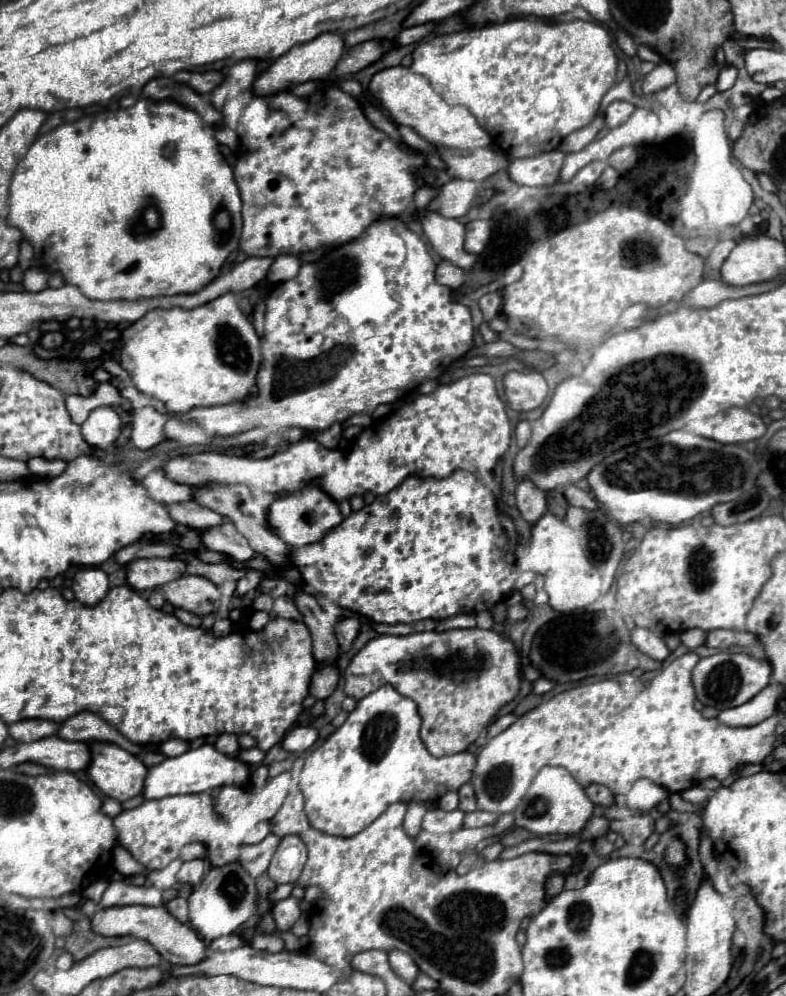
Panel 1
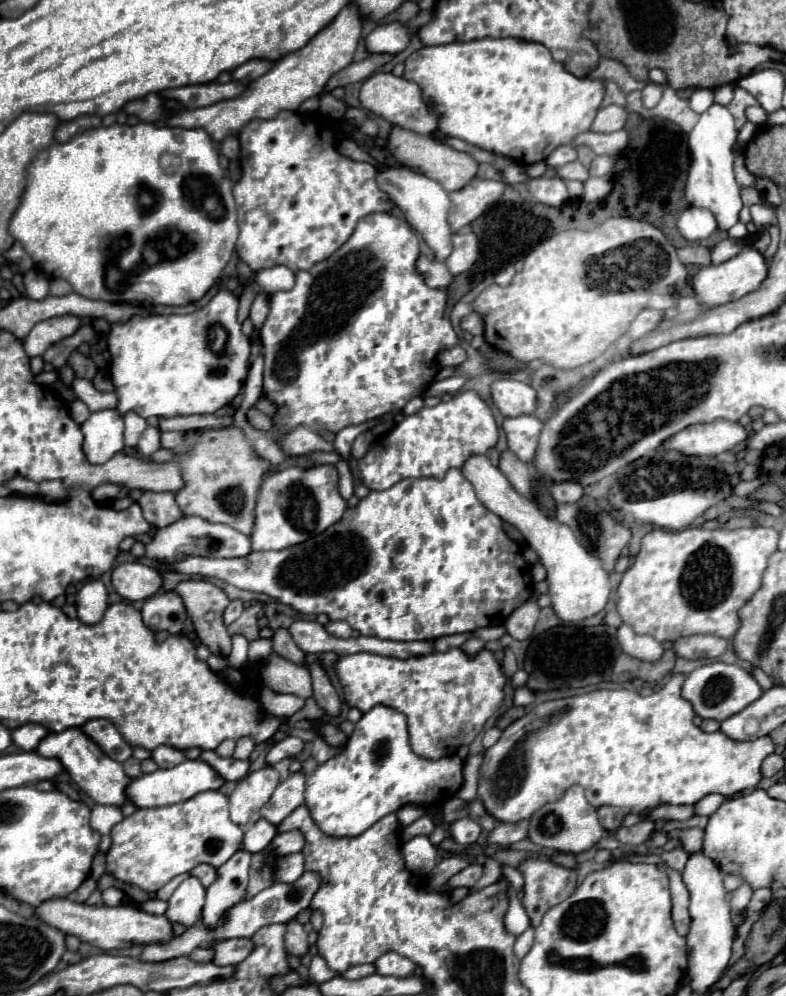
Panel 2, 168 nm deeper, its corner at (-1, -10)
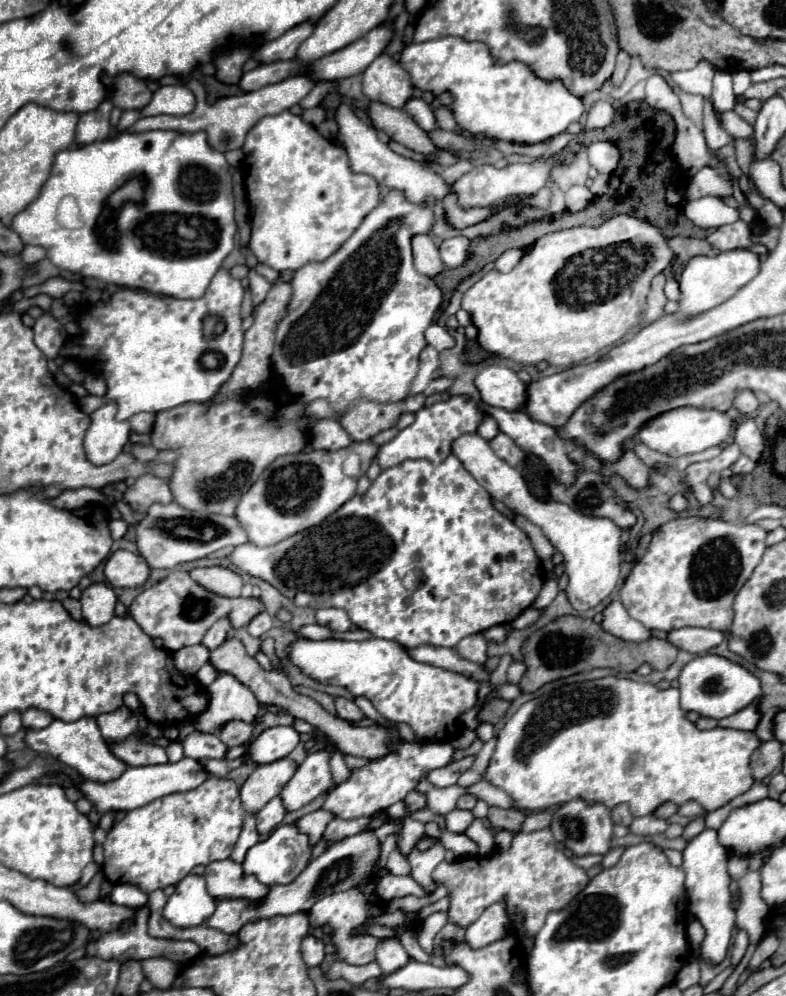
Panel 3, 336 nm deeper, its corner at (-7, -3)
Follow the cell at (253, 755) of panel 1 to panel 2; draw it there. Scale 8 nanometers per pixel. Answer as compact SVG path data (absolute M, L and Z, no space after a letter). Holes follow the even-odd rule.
M202 751L198 759L210 763L210 767L214 767L214 771L218 771L218 775L222 775L222 779L226 781L240 781L248 773L248 765L250 765L248 761L220 757L216 751Z

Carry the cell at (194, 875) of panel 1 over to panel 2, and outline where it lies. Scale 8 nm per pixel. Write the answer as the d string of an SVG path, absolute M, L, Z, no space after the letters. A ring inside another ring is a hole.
M188 877L168 899L168 909L164 915L170 919L170 923L192 927L202 915L204 897L206 889L202 887L202 883L196 877Z

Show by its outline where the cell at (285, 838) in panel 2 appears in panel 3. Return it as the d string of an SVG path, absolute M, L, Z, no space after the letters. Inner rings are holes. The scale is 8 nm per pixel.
M316 810L316 812L310 812L306 816L302 816L298 822L296 822L296 828L308 836L310 840L310 846L316 846L316 842L322 838L322 832L328 824L328 820L332 820L334 816L330 812L324 812L324 810Z

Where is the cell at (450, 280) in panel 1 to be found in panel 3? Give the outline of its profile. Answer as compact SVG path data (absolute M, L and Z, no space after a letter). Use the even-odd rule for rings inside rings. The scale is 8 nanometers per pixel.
M416 236L416 240L412 240L412 252L414 252L414 268L428 276L434 278L444 270L444 262L440 260L440 252L436 248L436 244L430 240L430 236Z

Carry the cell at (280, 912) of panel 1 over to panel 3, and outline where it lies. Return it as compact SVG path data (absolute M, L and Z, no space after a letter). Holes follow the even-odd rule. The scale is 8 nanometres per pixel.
M306 936L302 940L302 958L308 966L318 966L324 960L324 942L314 936Z

